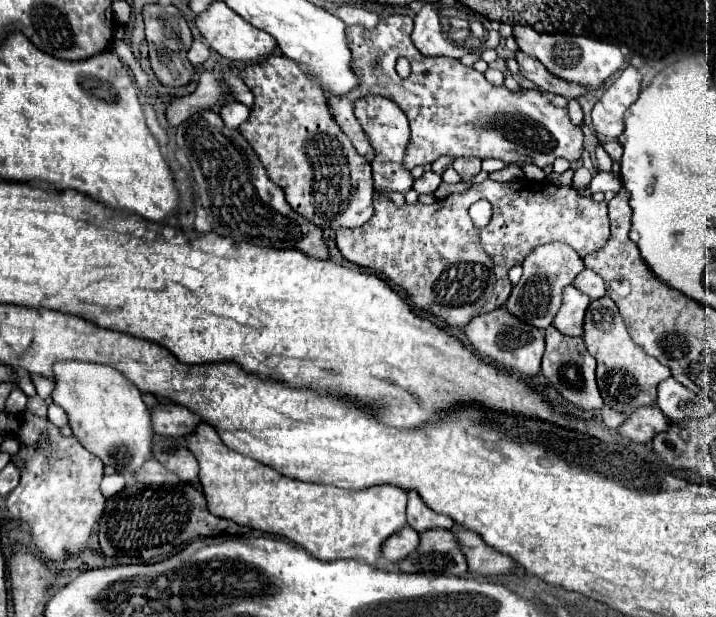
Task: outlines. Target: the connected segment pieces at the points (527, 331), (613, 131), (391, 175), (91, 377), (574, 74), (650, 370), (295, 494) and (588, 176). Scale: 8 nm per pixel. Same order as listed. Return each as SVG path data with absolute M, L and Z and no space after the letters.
M497 308L493 312L475 316L465 328L463 328L467 340L471 342L471 346L485 358L491 360L495 364L507 366L513 372L519 372L523 376L535 376L541 368L541 356L545 350L545 332L519 320L517 316L513 316L507 308Z
M627 66L621 76L605 90L591 112L597 134L617 138L623 132L623 114L639 98L641 80L641 72L633 66Z
M363 96L363 98L359 98L355 102L355 118L359 120L359 124L361 124L367 140L369 140L369 144L375 150L375 159L371 163L375 188L395 190L395 192L405 194L413 186L411 172L407 172L403 168L403 152L405 152L407 140L409 140L407 116L389 98L383 98L383 96Z
M69 360L57 362L53 402L67 412L73 436L85 450L101 458L103 464L115 464L119 472L137 472L151 458L153 428L149 410L141 400L141 392L119 370L103 364Z
M513 26L513 36L515 36L515 42L519 44L519 50L541 60L551 74L555 74L563 80L577 82L577 84L587 84L591 90L599 88L625 62L619 46L607 44L601 40L593 40L587 36L545 34L545 32L537 32L533 28L527 28L527 26Z
M603 296L589 304L583 328L585 348L597 360L597 386L603 402L609 408L625 414L635 412L639 406L653 404L657 398L657 384L669 378L671 370L645 354L643 348L631 340L617 306L609 296Z
M199 422L195 426L195 432L189 434L185 442L199 462L199 480L201 480L207 508L211 514L219 518L229 518L241 526L253 526L255 530L261 530L261 532L285 536L319 560L331 562L337 558L363 558L369 564L375 564L381 556L383 540L387 540L391 534L395 534L399 528L407 524L407 518L405 518L407 492L399 486L379 484L379 486L371 486L363 490L341 490L335 486L291 480L279 474L277 470L271 470L271 466L265 466L253 458L247 458L243 454L237 454L225 448L217 432L207 422Z
M580 167L574 170L574 177L572 180L572 186L581 192L584 196L591 196L591 192L588 190L588 185L592 179L593 174L586 168Z

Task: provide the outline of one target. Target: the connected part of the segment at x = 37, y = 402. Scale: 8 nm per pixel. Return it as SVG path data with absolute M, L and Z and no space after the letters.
M29 398L27 400L27 412L31 412L31 414L37 414L37 416L47 416L47 404L45 404L45 400L41 400L41 398Z

